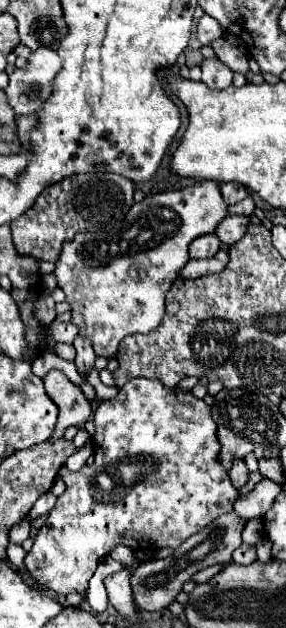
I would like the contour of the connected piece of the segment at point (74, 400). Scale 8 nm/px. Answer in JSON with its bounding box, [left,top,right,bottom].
[45,371,91,441]

